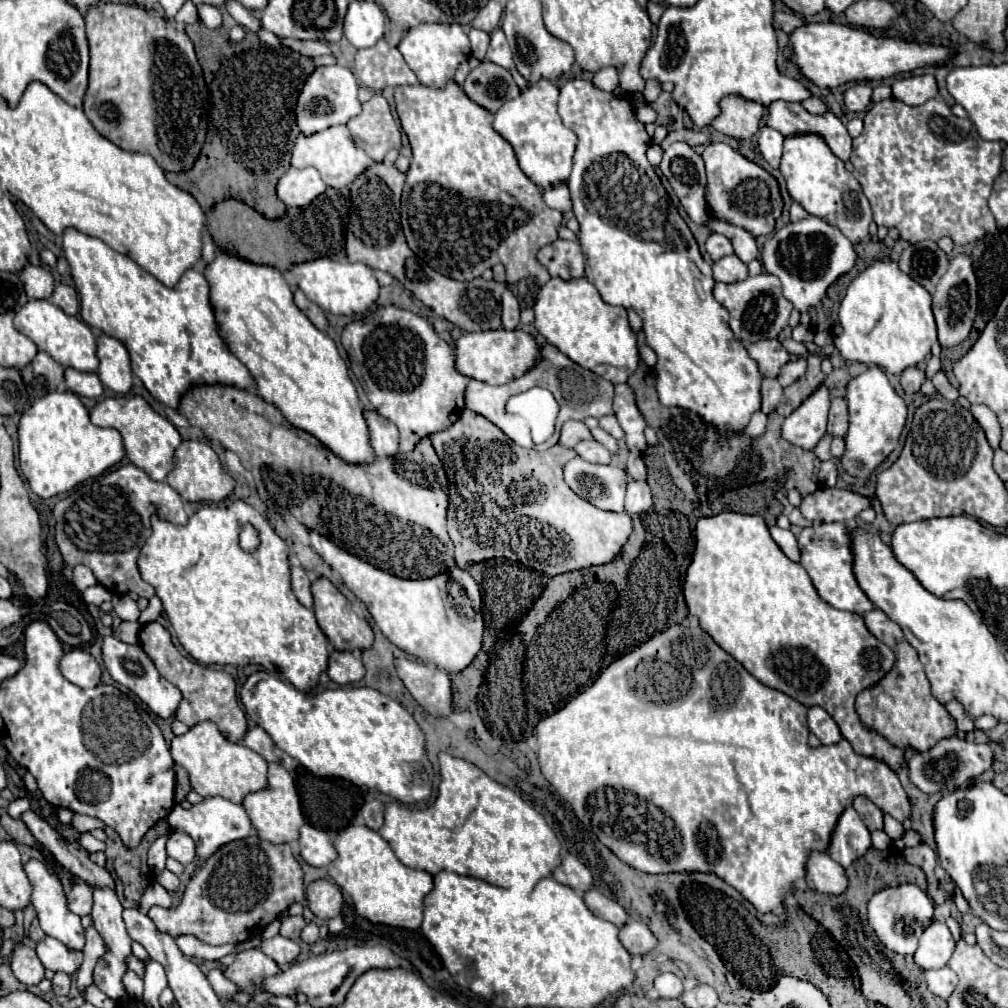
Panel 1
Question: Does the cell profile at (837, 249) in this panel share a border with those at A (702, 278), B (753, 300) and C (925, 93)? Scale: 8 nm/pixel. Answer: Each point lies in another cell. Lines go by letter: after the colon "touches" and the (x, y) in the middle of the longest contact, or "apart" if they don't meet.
A: apart
B: touches (781, 287)
C: apart

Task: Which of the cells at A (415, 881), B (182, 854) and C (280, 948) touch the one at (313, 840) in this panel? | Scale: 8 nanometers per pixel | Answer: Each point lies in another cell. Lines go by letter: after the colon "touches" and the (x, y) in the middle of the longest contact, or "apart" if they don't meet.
A: touches (336, 852)
B: apart
C: apart

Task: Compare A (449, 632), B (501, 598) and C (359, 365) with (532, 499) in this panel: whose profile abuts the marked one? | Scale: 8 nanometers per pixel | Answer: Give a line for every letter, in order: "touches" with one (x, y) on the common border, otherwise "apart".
A: touches (461, 566)
B: touches (506, 558)
C: touches (450, 425)

